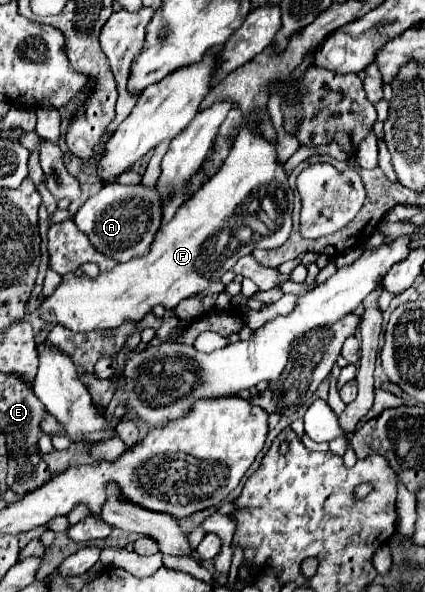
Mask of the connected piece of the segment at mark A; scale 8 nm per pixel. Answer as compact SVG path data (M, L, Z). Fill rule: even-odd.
M142 183L140 185L106 185L98 195L90 197L80 207L80 211L74 217L74 223L82 233L86 233L90 237L92 245L100 253L104 253L106 257L112 257L116 261L130 261L134 257L140 257L140 255L148 253L150 243L154 241L154 235L158 233L160 223L162 223L162 201L158 201L158 191L156 189L144 187Z

